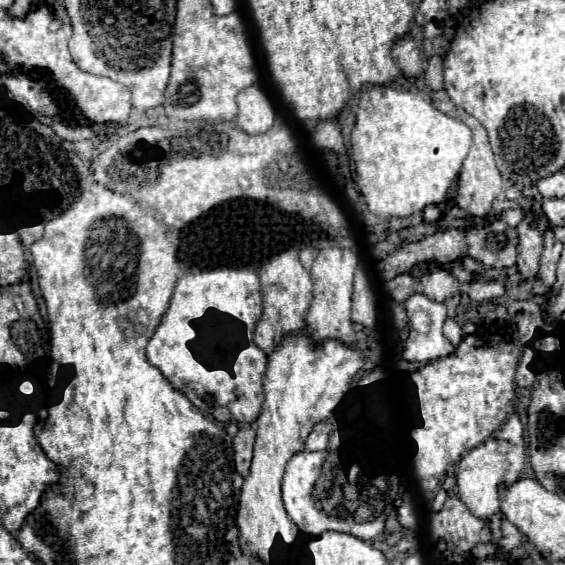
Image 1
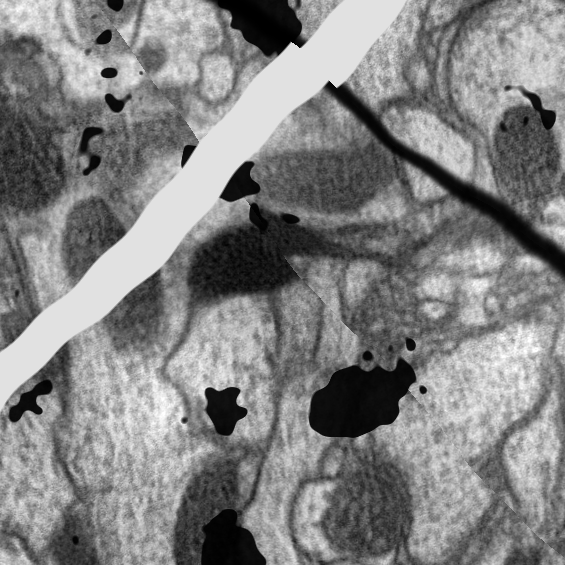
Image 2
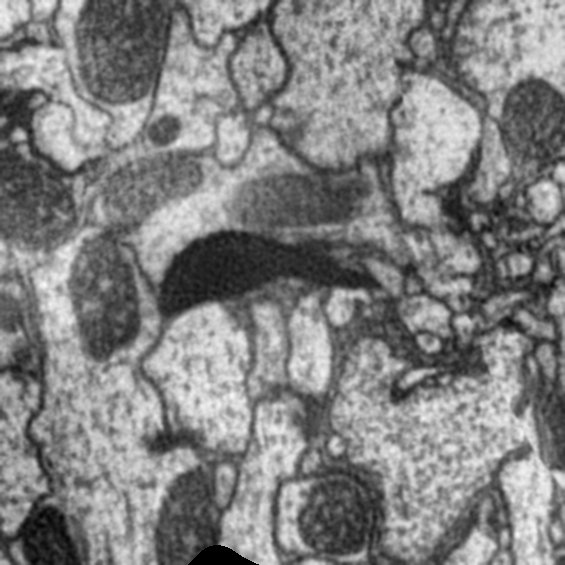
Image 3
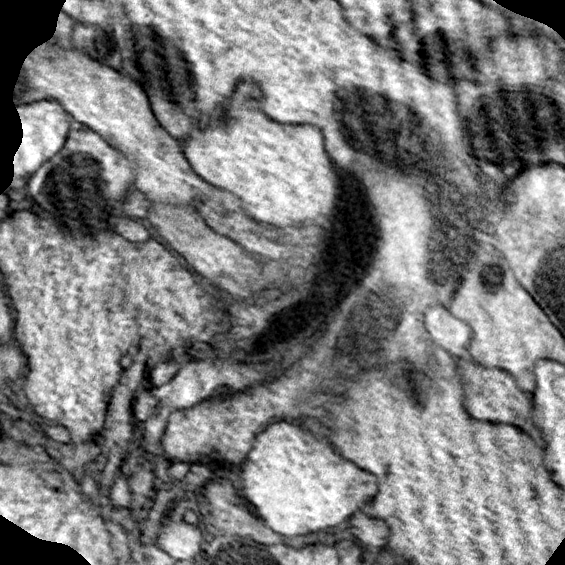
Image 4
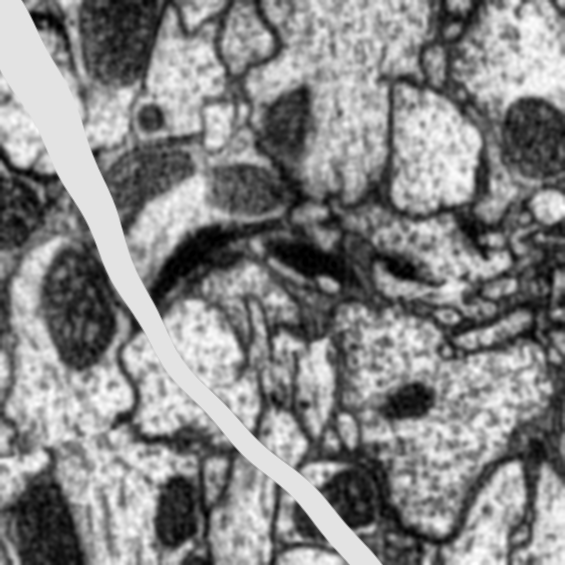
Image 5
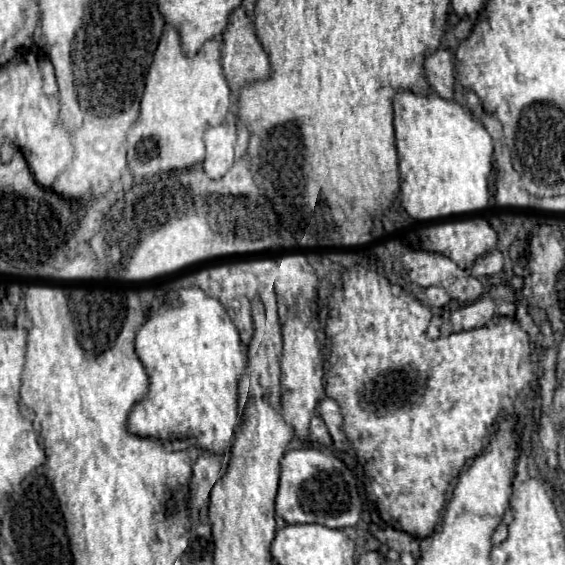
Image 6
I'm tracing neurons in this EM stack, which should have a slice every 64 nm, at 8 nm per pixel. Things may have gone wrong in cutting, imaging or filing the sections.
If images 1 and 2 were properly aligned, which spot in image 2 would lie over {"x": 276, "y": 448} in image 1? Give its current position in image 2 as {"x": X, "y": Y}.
{"x": 284, "y": 473}

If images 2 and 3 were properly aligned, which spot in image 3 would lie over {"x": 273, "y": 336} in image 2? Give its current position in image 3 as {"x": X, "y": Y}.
{"x": 244, "y": 343}

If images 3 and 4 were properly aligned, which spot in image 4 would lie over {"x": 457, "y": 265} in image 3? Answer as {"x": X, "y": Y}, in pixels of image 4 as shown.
{"x": 176, "y": 430}

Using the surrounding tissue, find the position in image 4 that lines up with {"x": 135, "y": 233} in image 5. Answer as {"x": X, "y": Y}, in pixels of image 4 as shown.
{"x": 407, "y": 191}

